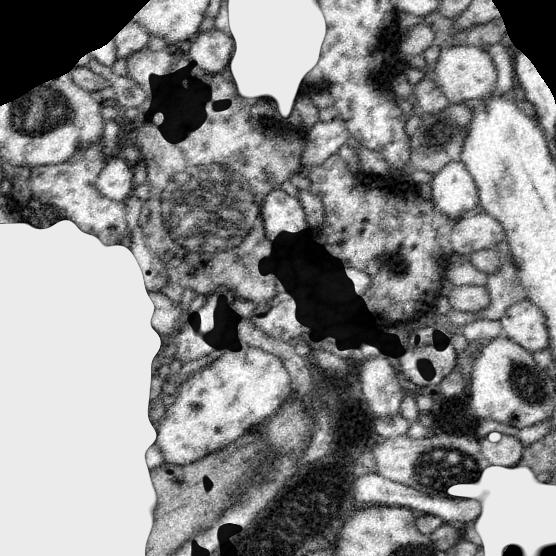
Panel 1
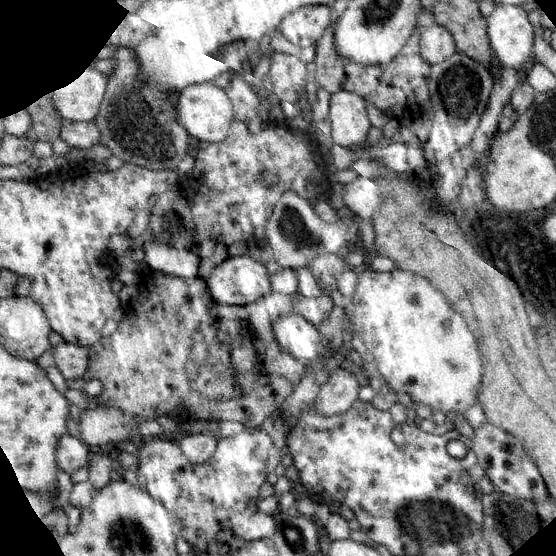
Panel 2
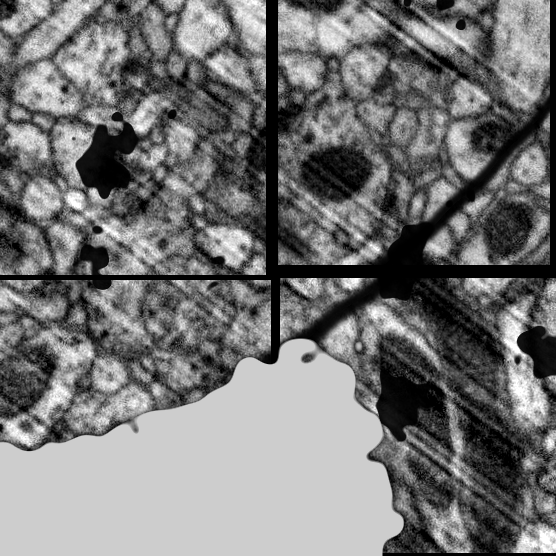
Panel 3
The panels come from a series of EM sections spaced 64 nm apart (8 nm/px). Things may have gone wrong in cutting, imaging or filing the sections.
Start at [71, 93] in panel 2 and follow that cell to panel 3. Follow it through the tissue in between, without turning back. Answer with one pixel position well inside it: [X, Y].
[204, 24]

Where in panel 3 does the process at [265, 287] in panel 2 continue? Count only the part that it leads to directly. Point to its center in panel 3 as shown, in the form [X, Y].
[228, 245]

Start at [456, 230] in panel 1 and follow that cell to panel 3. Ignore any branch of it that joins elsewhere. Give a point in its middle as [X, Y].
[364, 69]

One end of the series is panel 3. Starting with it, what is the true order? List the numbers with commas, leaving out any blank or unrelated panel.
3, 1, 2

